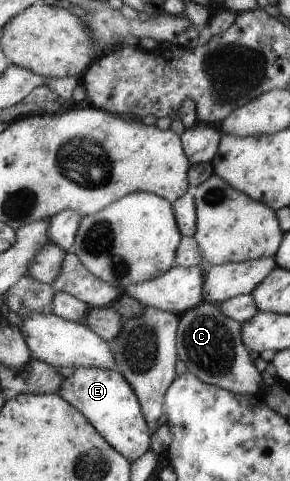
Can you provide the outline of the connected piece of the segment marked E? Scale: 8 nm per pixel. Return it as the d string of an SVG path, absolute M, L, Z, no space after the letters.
M79 367L71 377L63 381L58 393L86 415L107 442L132 463L152 448L153 432L147 422L142 402L134 387L119 370Z

